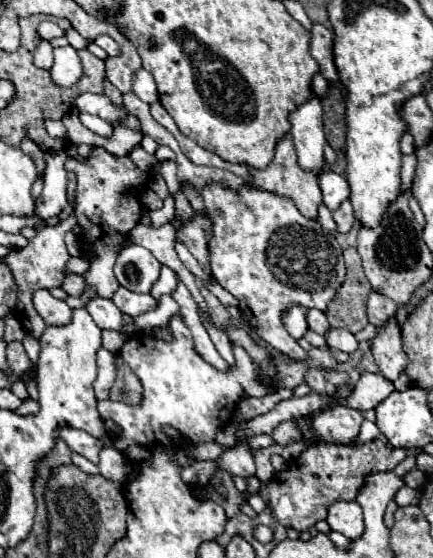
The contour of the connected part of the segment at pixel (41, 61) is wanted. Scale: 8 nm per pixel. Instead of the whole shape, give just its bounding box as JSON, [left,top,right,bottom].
[35,41,53,69]

